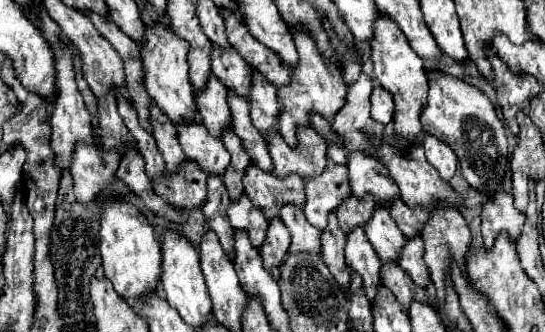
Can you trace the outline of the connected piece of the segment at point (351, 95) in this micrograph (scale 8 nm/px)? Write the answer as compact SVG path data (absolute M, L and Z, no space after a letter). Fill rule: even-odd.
M361 74L355 86L347 88L347 102L335 114L333 126L343 136L347 148L357 148L367 152L369 142L365 140L363 132L371 132L377 138L383 136L385 126L375 122L369 116L369 96L373 90L373 80L367 74Z

